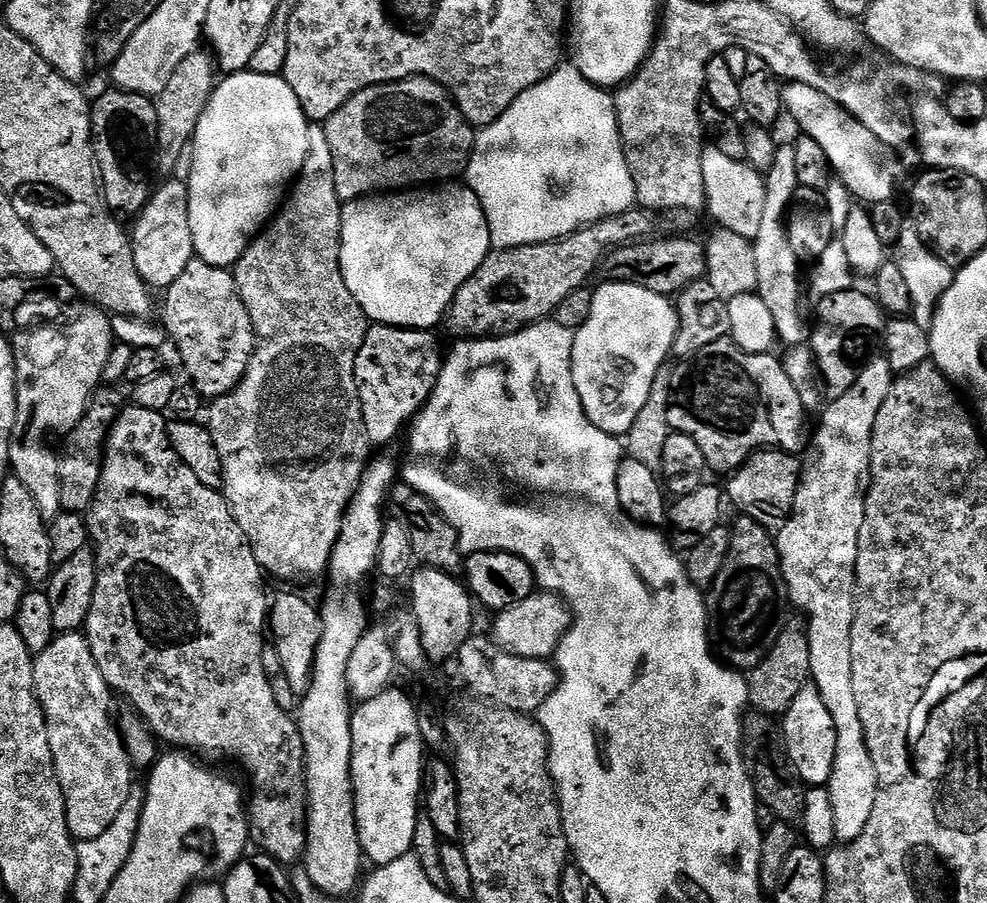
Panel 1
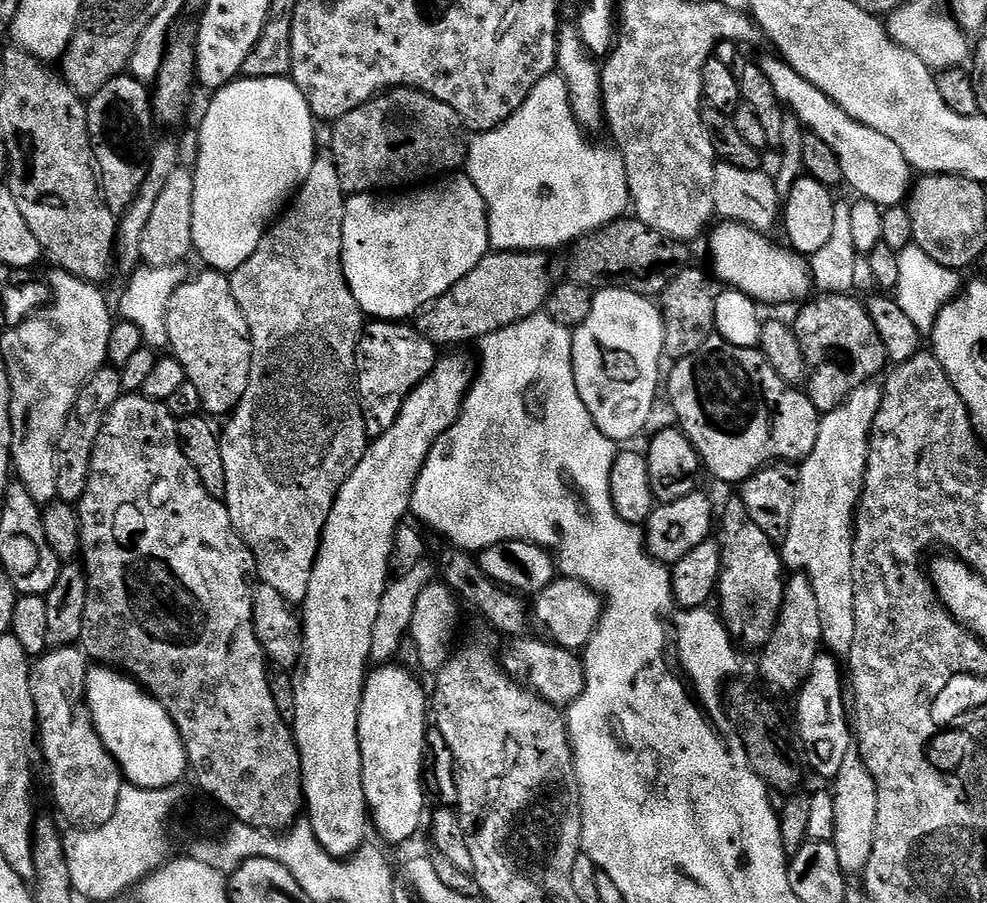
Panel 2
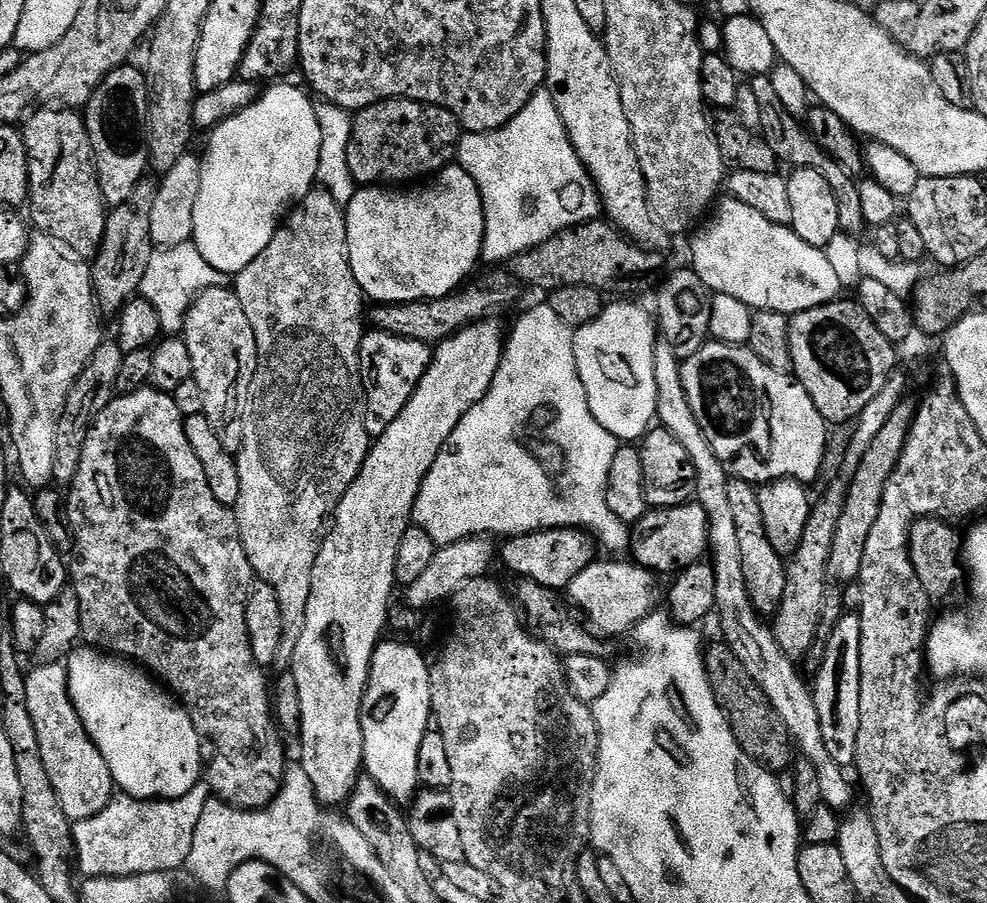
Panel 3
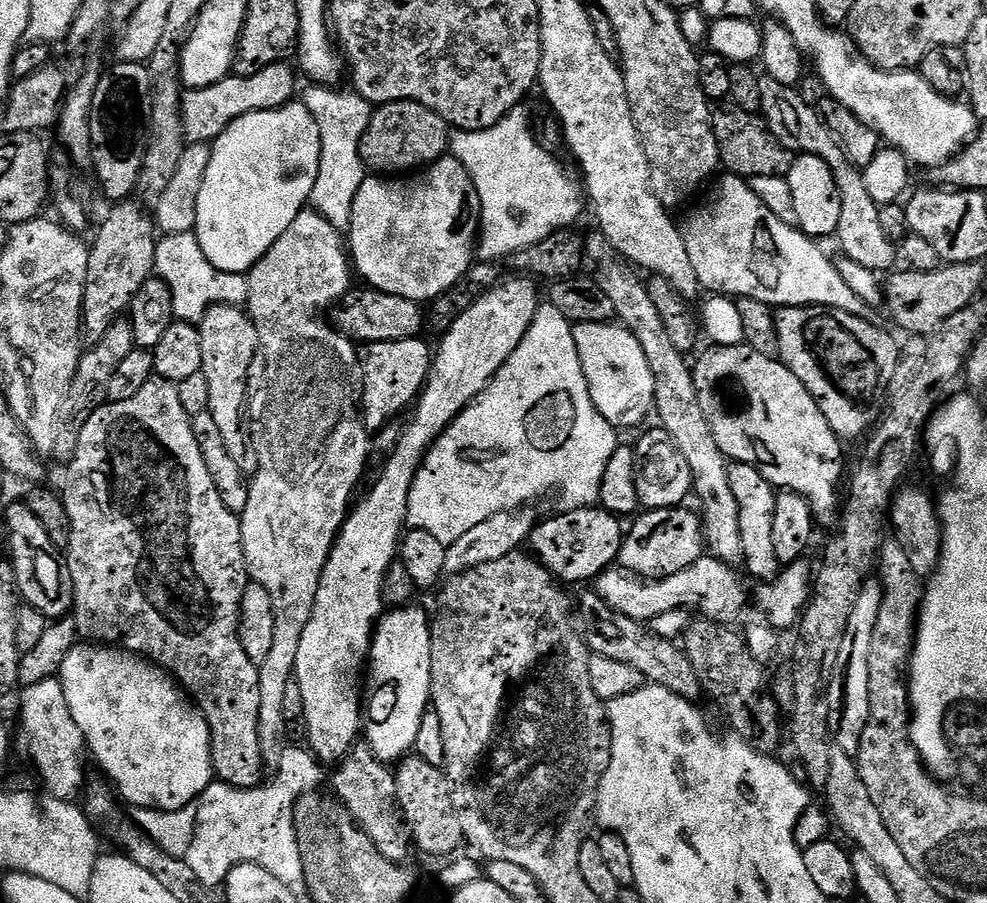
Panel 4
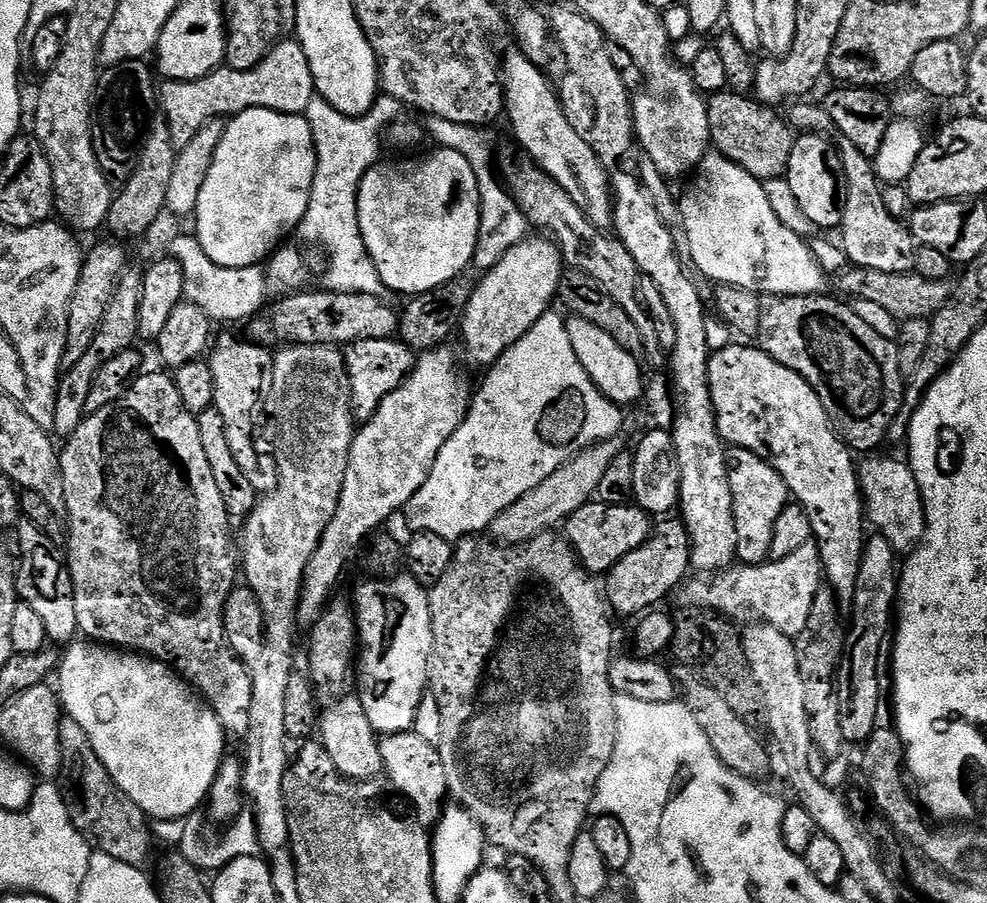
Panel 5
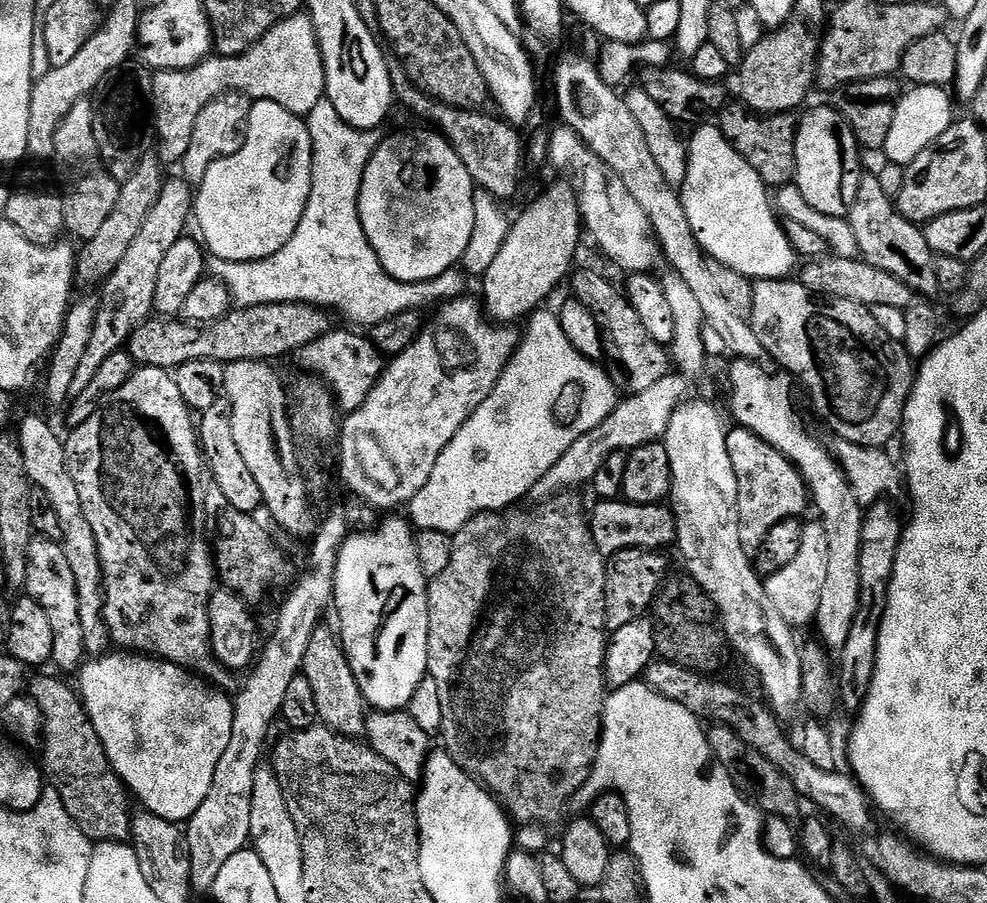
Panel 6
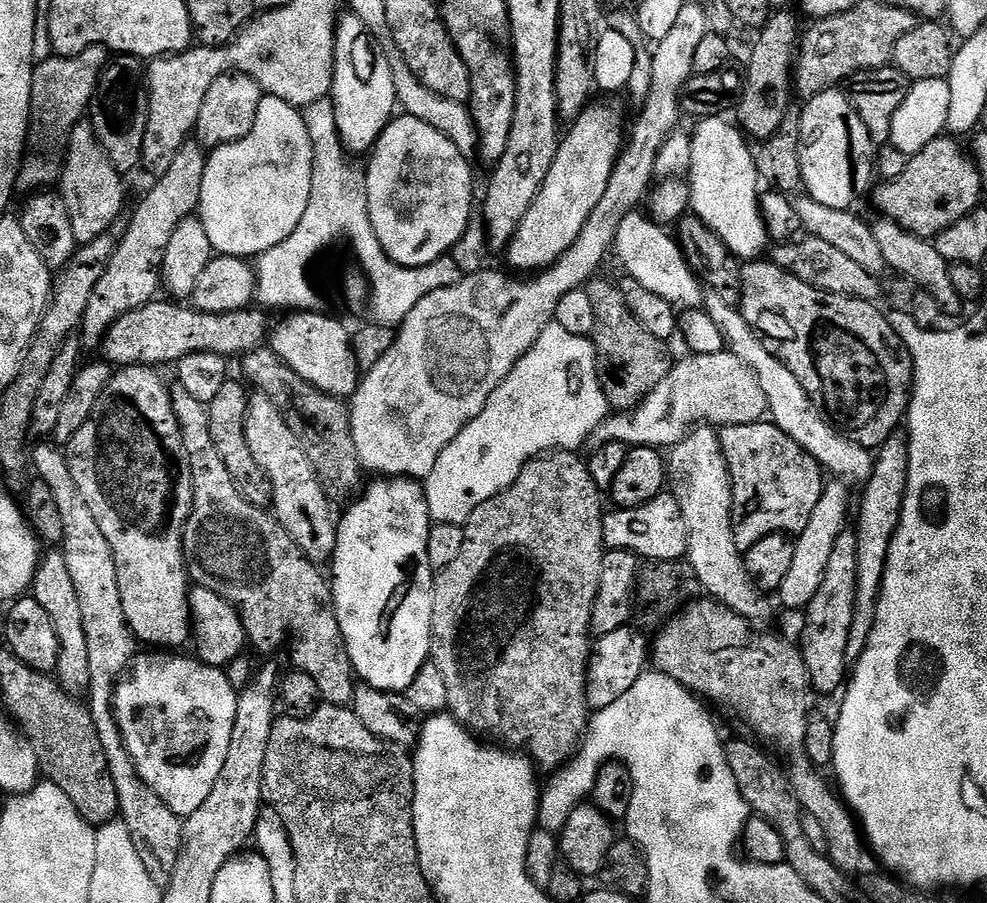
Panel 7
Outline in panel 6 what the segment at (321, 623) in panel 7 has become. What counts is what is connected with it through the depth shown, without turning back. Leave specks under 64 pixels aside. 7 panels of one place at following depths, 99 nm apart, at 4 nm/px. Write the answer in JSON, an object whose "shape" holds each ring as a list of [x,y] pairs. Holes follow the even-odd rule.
{"shape":[[[221,507],[214,532],[214,559],[219,583],[238,593],[243,600],[255,602],[275,588],[287,589],[293,583],[292,564],[288,556],[272,541],[272,536],[256,521],[255,515]],[[327,626],[317,628],[310,642],[310,650],[306,650],[306,658],[302,675],[314,686],[314,699],[318,702],[318,720],[323,727],[331,728],[341,736],[360,738],[365,735],[368,721],[369,705],[364,703],[364,695],[358,686],[358,678],[354,678],[354,670],[344,652],[343,643],[335,631]]]}

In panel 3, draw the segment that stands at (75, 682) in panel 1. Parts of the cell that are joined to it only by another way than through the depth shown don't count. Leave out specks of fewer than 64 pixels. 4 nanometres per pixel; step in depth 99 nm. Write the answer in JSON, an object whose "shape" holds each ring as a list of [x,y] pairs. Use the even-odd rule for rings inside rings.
{"shape":[[[63,663],[36,664],[25,675],[26,682],[26,707],[30,710],[30,719],[38,730],[38,742],[42,745],[42,758],[46,762],[46,771],[50,773],[50,782],[54,791],[58,793],[58,802],[62,802],[62,810],[66,810],[66,818],[73,822],[82,818],[94,818],[98,810],[106,810],[114,793],[117,791],[115,782],[112,781],[110,766],[106,766],[106,758],[94,746],[90,734],[86,734],[86,726],[82,726],[82,718],[78,718],[78,710],[70,698],[68,689],[68,670]]]}

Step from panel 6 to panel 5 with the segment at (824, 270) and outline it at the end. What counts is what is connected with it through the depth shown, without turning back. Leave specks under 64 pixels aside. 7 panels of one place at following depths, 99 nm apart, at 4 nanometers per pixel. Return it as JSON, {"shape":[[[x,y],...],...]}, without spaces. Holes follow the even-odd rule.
{"shape":[[[849,266],[839,273],[838,280],[845,297],[852,296],[848,298],[853,301],[879,302],[895,320],[901,322],[908,319],[929,319],[952,298],[953,285],[948,280],[922,278],[914,270],[886,274],[886,270]]]}

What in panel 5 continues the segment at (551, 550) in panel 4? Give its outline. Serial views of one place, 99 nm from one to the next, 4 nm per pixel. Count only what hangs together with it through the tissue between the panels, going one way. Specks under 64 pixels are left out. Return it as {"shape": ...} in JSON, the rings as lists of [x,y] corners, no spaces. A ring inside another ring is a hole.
{"shape":[[[589,502],[566,521],[566,539],[572,545],[577,560],[593,574],[606,574],[630,550],[638,550],[653,535],[654,520],[631,503],[607,505]]]}

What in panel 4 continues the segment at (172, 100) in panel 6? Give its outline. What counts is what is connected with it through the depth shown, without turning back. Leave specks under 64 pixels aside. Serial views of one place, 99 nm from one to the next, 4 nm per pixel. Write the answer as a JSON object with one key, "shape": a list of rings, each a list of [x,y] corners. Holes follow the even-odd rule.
{"shape":[[[288,62],[271,64],[253,76],[229,74],[222,82],[214,82],[214,86],[187,89],[180,98],[185,141],[188,144],[211,145],[238,118],[251,112],[271,112],[283,108],[296,92],[297,73],[294,68],[292,73],[290,65]]]}

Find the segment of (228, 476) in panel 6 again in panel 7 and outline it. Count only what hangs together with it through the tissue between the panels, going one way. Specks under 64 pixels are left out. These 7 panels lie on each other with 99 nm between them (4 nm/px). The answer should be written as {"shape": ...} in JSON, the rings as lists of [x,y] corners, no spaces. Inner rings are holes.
{"shape":[[[229,378],[214,402],[206,405],[210,418],[210,438],[214,438],[214,446],[218,446],[218,454],[222,454],[222,462],[226,462],[226,470],[230,470],[242,495],[254,506],[267,509],[272,502],[272,487],[264,468],[258,466],[258,462],[254,462],[254,454],[250,454],[250,442],[246,440],[244,429],[250,396],[244,393],[245,385],[237,380]]]}

